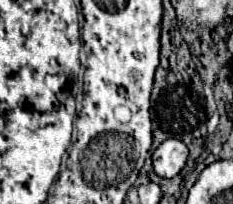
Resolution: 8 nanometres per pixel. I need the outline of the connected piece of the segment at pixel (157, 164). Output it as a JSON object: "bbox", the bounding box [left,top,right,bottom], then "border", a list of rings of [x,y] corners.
{"bbox":[152,138,188,178],"border":[[[168,138],[154,150],[152,166],[160,178],[174,178],[184,168],[186,158],[188,158],[188,146],[182,140]]]}

